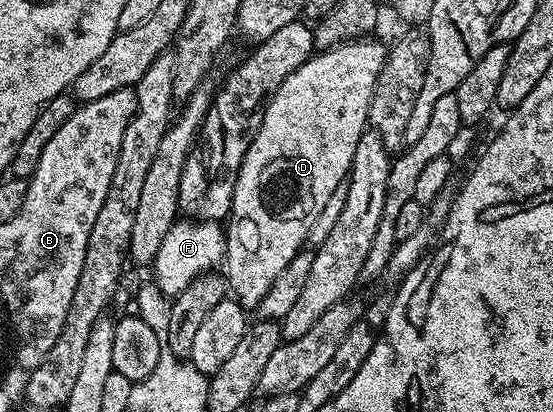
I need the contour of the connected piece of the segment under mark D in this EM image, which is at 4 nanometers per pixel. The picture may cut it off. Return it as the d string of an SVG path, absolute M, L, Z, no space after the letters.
M365 37L354 43L343 43L328 51L313 54L312 58L306 60L301 67L294 69L294 73L290 73L290 77L286 77L286 81L282 81L282 85L274 93L274 97L268 103L266 113L262 117L262 125L258 129L250 149L246 149L246 157L240 166L238 181L234 185L232 209L228 212L226 220L226 254L222 264L231 294L236 302L245 309L255 309L262 301L262 297L266 297L266 293L270 293L270 285L274 285L278 273L282 273L282 269L286 269L286 265L290 265L290 261L294 261L296 254L307 244L310 225L314 225L314 221L318 221L318 213L322 213L322 208L325 207L326 201L330 201L334 189L338 189L338 185L347 180L348 172L352 170L354 149L358 149L358 141L368 127L368 110L374 93L374 85L378 81L378 73L382 73L382 65L388 56L388 47L372 38L376 37Z

